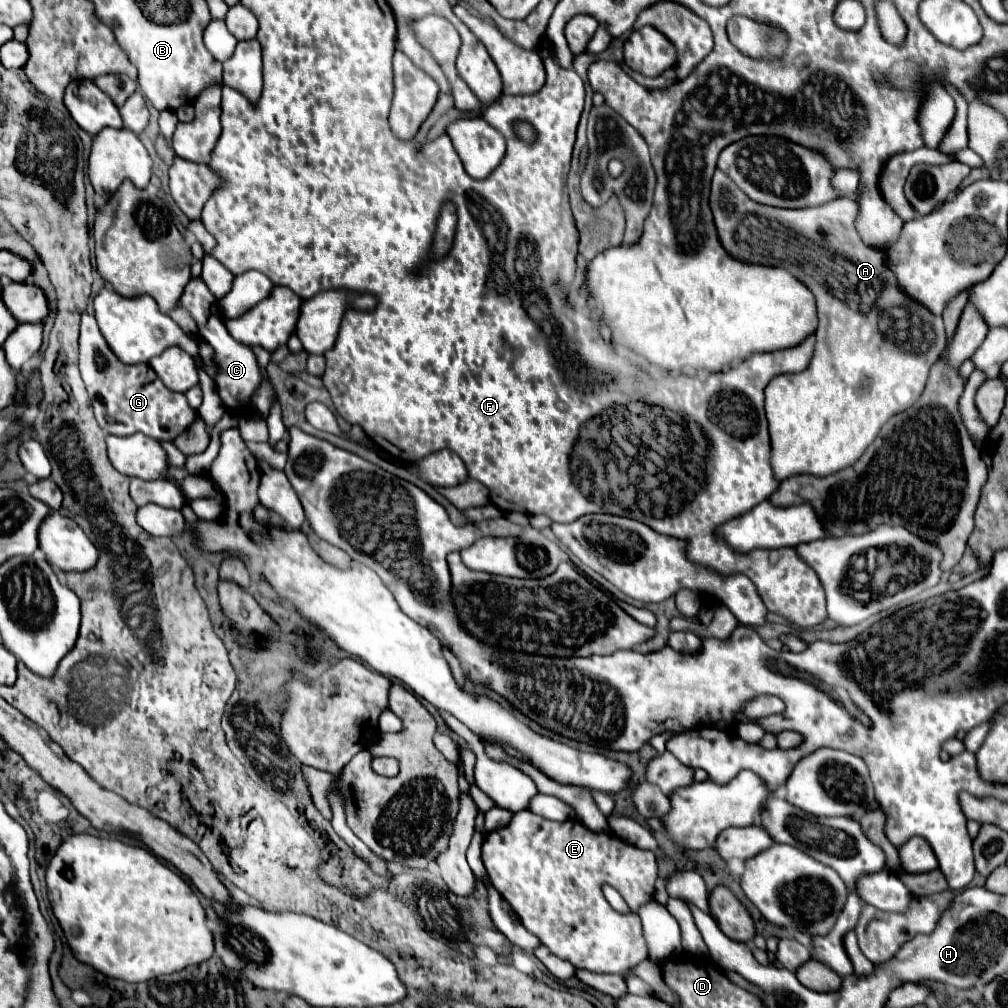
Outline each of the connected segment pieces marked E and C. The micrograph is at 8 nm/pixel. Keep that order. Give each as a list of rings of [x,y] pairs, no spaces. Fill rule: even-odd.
[[[524,810],[524,812],[516,812],[512,816],[512,820],[504,826],[504,828],[498,828],[494,832],[488,832],[486,838],[484,838],[484,844],[482,844],[482,862],[486,866],[486,872],[490,876],[490,882],[494,884],[494,888],[504,896],[504,900],[512,906],[512,910],[518,914],[520,922],[524,924],[526,930],[530,930],[534,936],[540,938],[540,942],[554,954],[554,956],[560,956],[562,960],[568,960],[574,968],[586,968],[586,970],[592,970],[592,972],[612,972],[612,974],[622,974],[624,970],[636,966],[638,962],[642,962],[646,956],[648,956],[648,948],[646,948],[646,942],[644,942],[644,936],[642,936],[642,926],[640,926],[640,918],[638,918],[638,908],[644,906],[646,902],[650,902],[654,898],[654,882],[658,878],[658,866],[656,866],[656,858],[654,858],[654,852],[650,850],[640,850],[612,834],[596,834],[588,828],[584,828],[584,824],[580,824],[578,820],[566,820],[566,822],[554,822],[554,820],[546,820],[530,810]],[[604,884],[610,884],[612,888],[616,888],[624,902],[628,904],[630,912],[628,914],[620,914],[616,912],[604,898],[602,894],[602,886]]]
[[[200,278],[192,280],[184,288],[184,294],[180,298],[180,306],[184,306],[192,314],[192,318],[198,324],[200,336],[208,344],[212,344],[212,348],[214,348],[214,364],[216,364],[216,378],[214,378],[214,382],[216,382],[216,390],[218,390],[218,394],[222,398],[222,404],[228,408],[228,412],[234,412],[234,414],[244,412],[244,408],[250,406],[252,396],[256,394],[258,386],[264,380],[264,374],[262,374],[262,370],[258,366],[258,360],[256,360],[256,354],[248,346],[236,342],[228,334],[228,330],[226,330],[226,326],[224,326],[224,322],[220,318],[218,300],[212,296],[212,292],[204,286],[204,282]]]

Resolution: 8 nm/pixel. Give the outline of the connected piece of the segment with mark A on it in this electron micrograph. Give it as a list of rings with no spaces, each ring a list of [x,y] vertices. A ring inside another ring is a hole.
[[[716,170],[712,178],[710,206],[720,242],[734,258],[750,264],[782,266],[806,284],[818,302],[820,324],[816,330],[814,356],[808,368],[796,374],[780,374],[766,386],[766,418],[770,426],[772,468],[776,478],[786,480],[794,474],[828,476],[836,470],[852,466],[872,444],[880,428],[920,398],[926,386],[928,370],[946,346],[942,318],[928,312],[928,308],[922,308],[916,300],[902,292],[884,250],[870,248],[860,240],[860,234],[854,228],[858,216],[858,206],[854,202],[846,202],[842,198],[824,206],[800,210],[764,206],[744,196],[728,174]],[[814,362],[822,368],[814,368]]]

